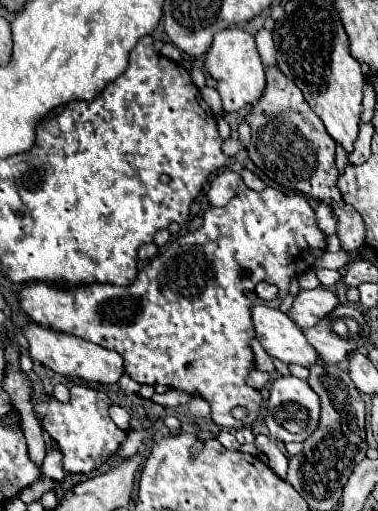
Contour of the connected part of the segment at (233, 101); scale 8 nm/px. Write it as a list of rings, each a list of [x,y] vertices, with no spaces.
[[[239,27],[221,29],[215,33],[209,51],[205,53],[205,71],[217,81],[217,91],[223,101],[223,113],[239,111],[251,103],[255,103],[265,89],[265,65],[255,47],[253,35]]]

